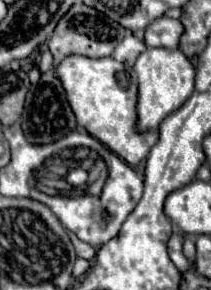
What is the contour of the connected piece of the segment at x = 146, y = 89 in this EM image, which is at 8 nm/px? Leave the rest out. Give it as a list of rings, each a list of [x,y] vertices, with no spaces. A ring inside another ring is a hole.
[[[148,47],[140,53],[134,71],[138,75],[138,131],[158,129],[160,121],[176,111],[188,95],[194,91],[194,65],[180,49],[166,49],[166,47]]]

